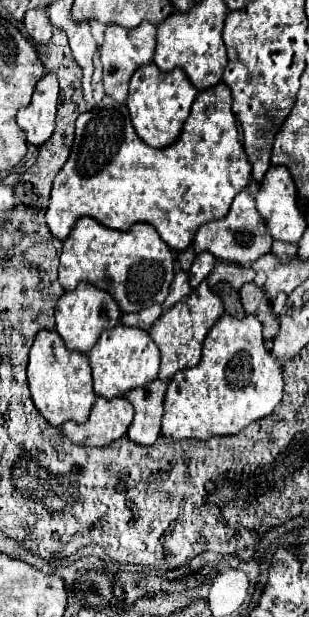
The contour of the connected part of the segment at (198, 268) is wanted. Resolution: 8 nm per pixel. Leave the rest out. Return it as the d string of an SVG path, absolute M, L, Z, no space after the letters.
M207 251L205 253L199 253L195 257L191 269L189 269L189 285L195 289L211 273L213 265L215 265L215 257L211 253L207 253Z

